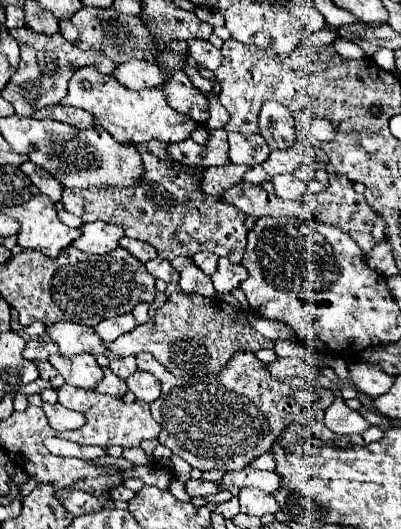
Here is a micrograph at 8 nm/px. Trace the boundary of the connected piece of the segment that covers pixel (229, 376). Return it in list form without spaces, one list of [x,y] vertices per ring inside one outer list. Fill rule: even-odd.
[[[237,351],[219,373],[211,373],[197,379],[171,375],[149,353],[139,353],[137,365],[141,371],[147,371],[153,377],[157,377],[163,385],[161,397],[155,403],[151,403],[151,415],[161,425],[159,443],[169,447],[175,455],[179,455],[199,471],[237,471],[247,467],[253,459],[271,451],[273,443],[281,439],[285,427],[291,421],[299,421],[319,439],[343,447],[349,447],[349,443],[369,445],[371,441],[377,441],[383,435],[383,431],[375,425],[353,437],[339,437],[331,433],[323,423],[323,409],[327,409],[333,403],[335,395],[329,389],[319,387],[315,381],[285,381],[271,377],[267,365],[261,363],[251,351]],[[295,389],[315,389],[317,401],[311,407],[303,407],[293,399]]]

